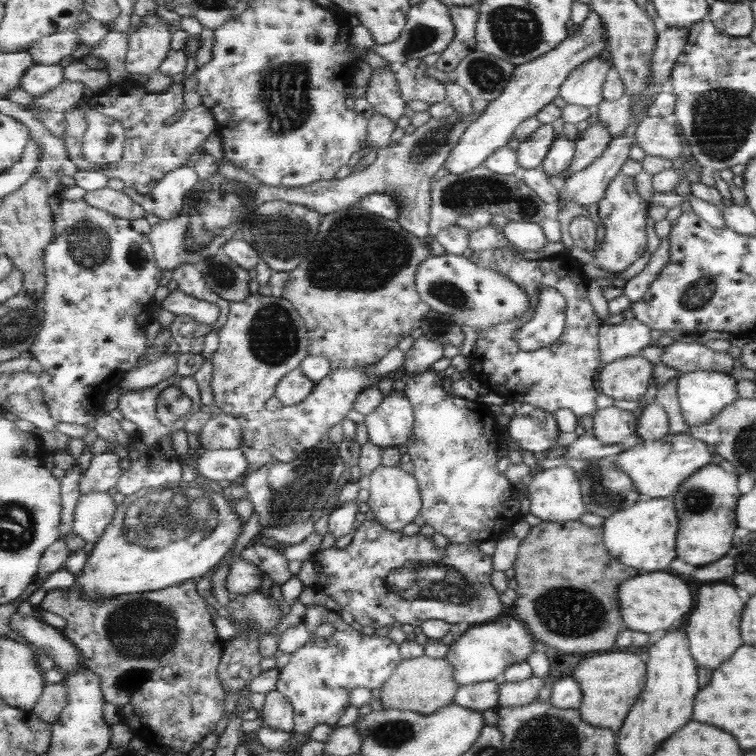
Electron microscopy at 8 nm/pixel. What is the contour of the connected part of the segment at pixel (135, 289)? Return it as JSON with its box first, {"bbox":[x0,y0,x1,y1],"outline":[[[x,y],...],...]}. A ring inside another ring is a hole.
{"bbox":[29,198,164,424],"outline":[[[83,198],[71,201],[61,200],[58,202],[58,209],[55,212],[55,239],[46,250],[46,282],[47,287],[42,299],[44,313],[46,314],[43,321],[42,331],[35,339],[34,346],[29,350],[30,354],[37,359],[43,367],[39,375],[42,389],[51,413],[51,416],[59,422],[68,422],[69,424],[90,424],[94,422],[97,412],[102,408],[102,400],[105,393],[114,386],[120,386],[124,375],[133,371],[137,362],[141,358],[146,357],[148,363],[161,359],[164,351],[157,352],[157,349],[150,349],[149,338],[147,338],[147,326],[151,324],[152,314],[154,310],[154,298],[157,288],[159,288],[159,280],[163,278],[162,270],[159,270],[157,260],[155,260],[153,244],[151,244],[152,227],[145,218],[143,220],[127,220],[114,216],[109,212],[105,212],[102,208],[89,204]]]}

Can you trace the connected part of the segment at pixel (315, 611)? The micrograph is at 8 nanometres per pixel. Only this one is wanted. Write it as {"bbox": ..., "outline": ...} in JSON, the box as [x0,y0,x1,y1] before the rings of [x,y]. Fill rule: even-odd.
{"bbox":[276,604,404,735],"outline":[[[307,604],[302,622],[310,628],[312,637],[305,646],[293,652],[289,662],[279,670],[276,689],[287,696],[294,706],[294,731],[310,735],[319,725],[337,725],[345,710],[351,706],[349,694],[353,688],[360,686],[381,690],[404,656],[401,644],[395,644],[388,637],[362,634],[355,624],[347,624],[339,612],[323,605]],[[324,622],[332,622],[336,626],[333,637],[326,639],[317,634],[317,629]]]}

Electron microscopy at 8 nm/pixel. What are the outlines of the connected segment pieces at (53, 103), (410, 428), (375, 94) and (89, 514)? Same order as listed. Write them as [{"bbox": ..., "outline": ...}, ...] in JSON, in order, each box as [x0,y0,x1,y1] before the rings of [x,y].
[{"bbox":[34,80,86,113],"outline":[[[64,80],[58,87],[52,88],[50,92],[36,97],[34,104],[40,112],[46,110],[55,110],[65,113],[67,110],[79,108],[79,102],[82,102],[85,96],[83,88],[86,84],[83,82],[71,82]]]},{"bbox":[365,390,415,450],"outline":[[[401,390],[384,395],[383,402],[365,416],[369,440],[383,450],[387,447],[403,448],[414,434],[415,409]]]},{"bbox":[365,66,408,123],"outline":[[[395,66],[372,71],[365,98],[375,112],[388,116],[393,123],[408,110],[408,102],[398,85]]]},{"bbox":[74,492,118,544],"outline":[[[82,492],[75,511],[74,532],[96,544],[118,509],[107,492]]]}]

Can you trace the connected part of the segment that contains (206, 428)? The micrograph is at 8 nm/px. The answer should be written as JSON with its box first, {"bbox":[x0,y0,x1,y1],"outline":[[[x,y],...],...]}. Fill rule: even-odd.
{"bbox":[198,413,244,450],"outline":[[[227,413],[213,415],[203,426],[198,438],[200,446],[207,450],[240,448],[243,445],[244,429],[239,418]]]}

